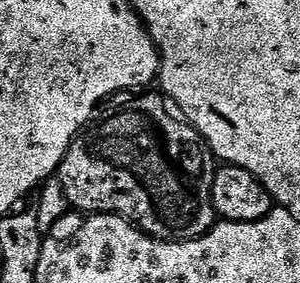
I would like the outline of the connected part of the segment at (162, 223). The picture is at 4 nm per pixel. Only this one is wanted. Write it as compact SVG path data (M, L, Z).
M148 93L134 96L137 98L127 102L118 113L103 118L101 122L98 120L78 133L61 160L61 186L70 206L82 214L113 213L117 217L126 217L148 237L158 237L160 241L202 237L219 221L213 206L218 162L194 125L178 116L164 96Z

